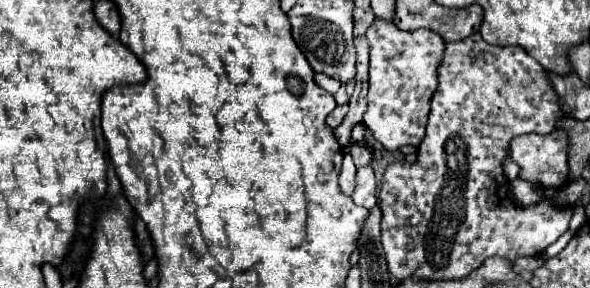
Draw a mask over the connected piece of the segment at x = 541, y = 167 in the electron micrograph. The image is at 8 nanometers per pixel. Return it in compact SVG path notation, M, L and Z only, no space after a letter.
M554 130L554 134L526 134L510 142L510 156L520 166L520 178L542 186L562 186L568 180L568 134Z

